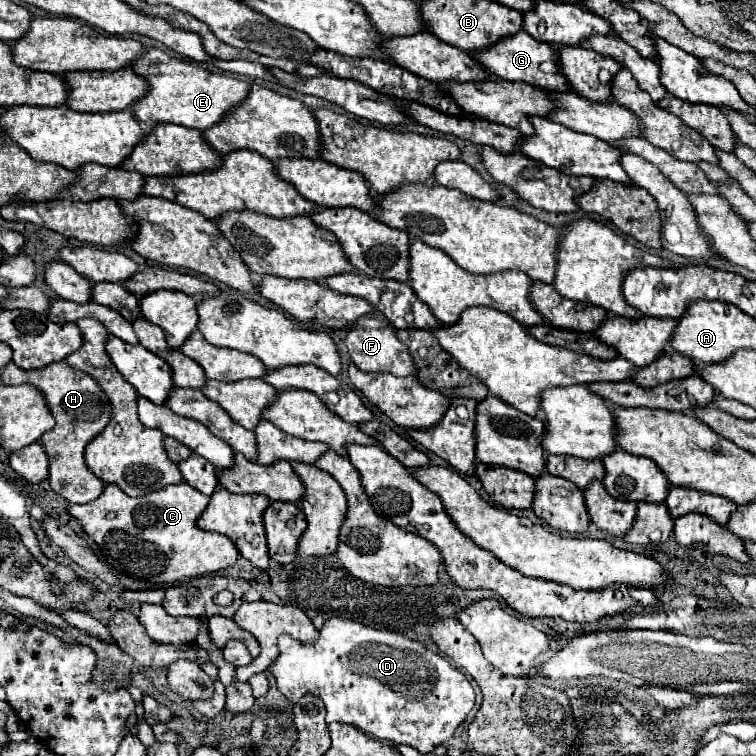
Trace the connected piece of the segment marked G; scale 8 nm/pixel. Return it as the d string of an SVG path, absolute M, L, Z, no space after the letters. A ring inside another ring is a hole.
M520 30L518 34L510 36L510 38L502 38L498 40L494 46L488 46L486 50L478 50L478 52L472 52L472 58L476 62L482 62L482 66L502 78L502 80L510 80L510 82L526 82L530 86L536 86L536 88L544 88L544 90L568 90L568 82L564 78L564 74L560 72L560 66L558 66L558 56L556 56L556 50L552 44L546 44L546 42L538 42L534 38L530 38L530 34L526 34L524 30Z

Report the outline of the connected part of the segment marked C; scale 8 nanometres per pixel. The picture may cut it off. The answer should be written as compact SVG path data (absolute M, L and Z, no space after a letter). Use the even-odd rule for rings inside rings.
M186 482L138 498L126 496L114 484L106 484L100 498L88 504L66 504L66 512L74 516L88 538L96 542L104 558L102 562L116 570L114 576L120 580L120 586L126 590L138 590L142 582L148 586L174 584L186 578L226 570L236 562L240 554L226 536L196 526L208 500L208 496Z

